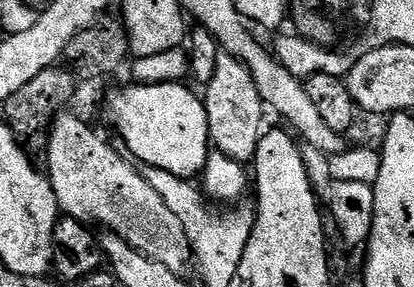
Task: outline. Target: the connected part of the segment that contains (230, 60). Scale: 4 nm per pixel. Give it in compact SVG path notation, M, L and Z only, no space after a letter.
M221 52L215 60L215 72L209 83L203 86L203 101L209 117L209 141L216 153L242 164L252 163L257 145L263 133L261 121L267 115L267 107L251 80L251 74L235 56Z

